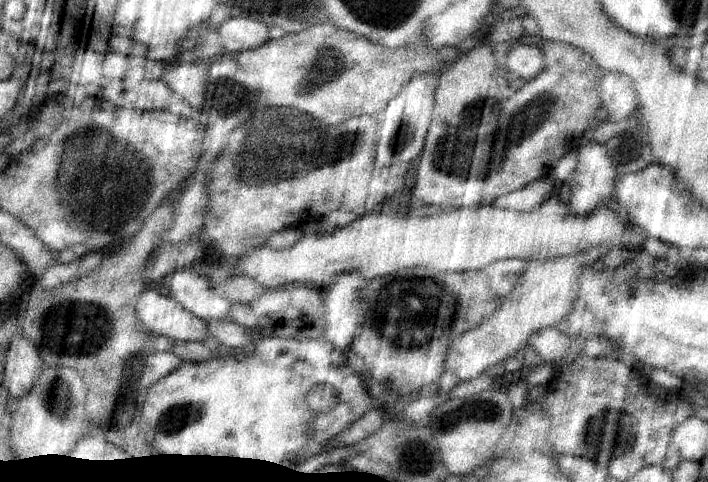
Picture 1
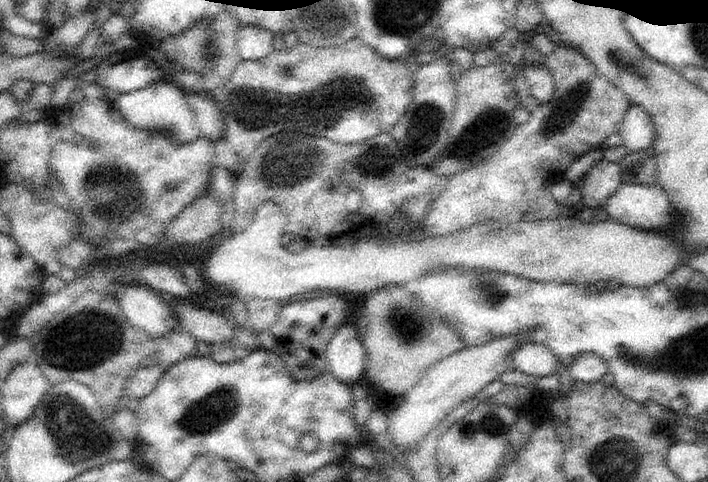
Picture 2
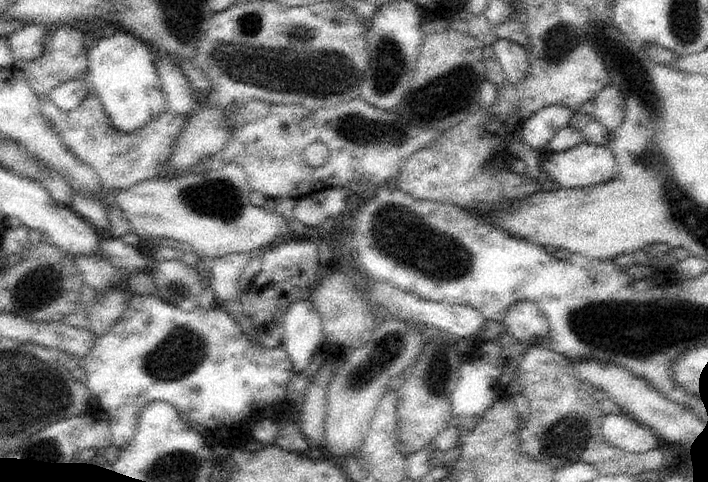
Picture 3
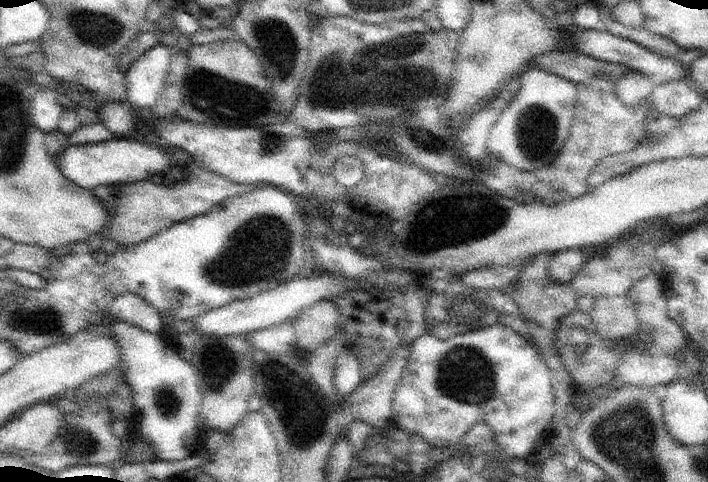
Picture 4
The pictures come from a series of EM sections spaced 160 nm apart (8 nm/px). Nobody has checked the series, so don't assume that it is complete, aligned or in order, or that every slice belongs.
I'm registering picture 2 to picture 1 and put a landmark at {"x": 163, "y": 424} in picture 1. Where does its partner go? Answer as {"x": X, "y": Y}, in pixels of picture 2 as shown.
{"x": 160, "y": 437}

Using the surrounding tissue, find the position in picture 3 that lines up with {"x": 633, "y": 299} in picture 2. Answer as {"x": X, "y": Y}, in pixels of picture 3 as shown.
{"x": 584, "y": 272}

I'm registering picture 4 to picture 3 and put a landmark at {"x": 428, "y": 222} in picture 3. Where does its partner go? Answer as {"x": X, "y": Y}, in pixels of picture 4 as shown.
{"x": 234, "y": 234}

